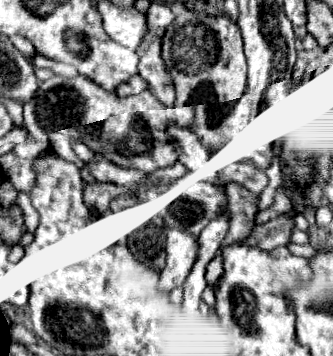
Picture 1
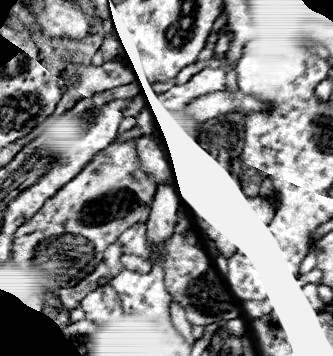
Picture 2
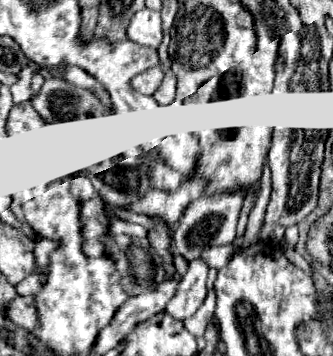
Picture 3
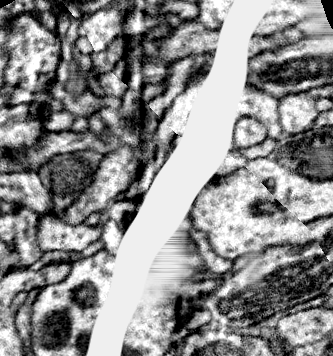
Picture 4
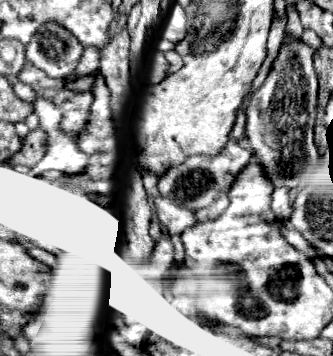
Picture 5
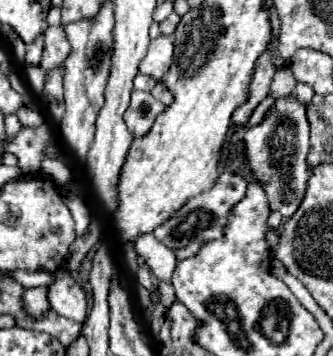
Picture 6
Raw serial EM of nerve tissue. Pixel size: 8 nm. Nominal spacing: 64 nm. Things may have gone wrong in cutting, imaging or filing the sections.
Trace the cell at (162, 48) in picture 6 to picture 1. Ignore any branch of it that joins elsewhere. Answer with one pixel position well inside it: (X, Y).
(126, 26)

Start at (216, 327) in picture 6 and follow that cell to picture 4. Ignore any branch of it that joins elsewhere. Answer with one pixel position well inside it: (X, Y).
(86, 323)

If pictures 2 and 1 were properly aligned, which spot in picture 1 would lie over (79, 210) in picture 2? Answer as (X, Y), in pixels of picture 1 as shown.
(216, 92)

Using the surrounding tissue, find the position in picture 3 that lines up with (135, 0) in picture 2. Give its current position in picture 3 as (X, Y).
(297, 305)

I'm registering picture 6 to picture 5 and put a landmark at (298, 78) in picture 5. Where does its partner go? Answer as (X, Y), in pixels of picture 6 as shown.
(291, 117)

